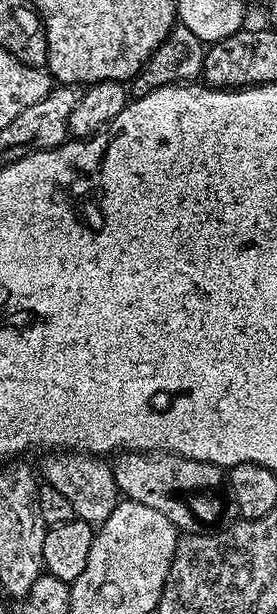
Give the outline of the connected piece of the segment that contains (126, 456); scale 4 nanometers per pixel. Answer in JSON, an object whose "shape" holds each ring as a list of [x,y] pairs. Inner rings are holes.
{"shape":[[[123,452],[114,457],[113,467],[117,486],[126,499],[161,510],[180,533],[206,532],[228,519],[226,508],[227,504],[229,508],[229,500],[226,495],[191,496],[194,492],[215,492],[222,484],[224,487],[224,469],[209,462],[174,456],[172,452]]]}

